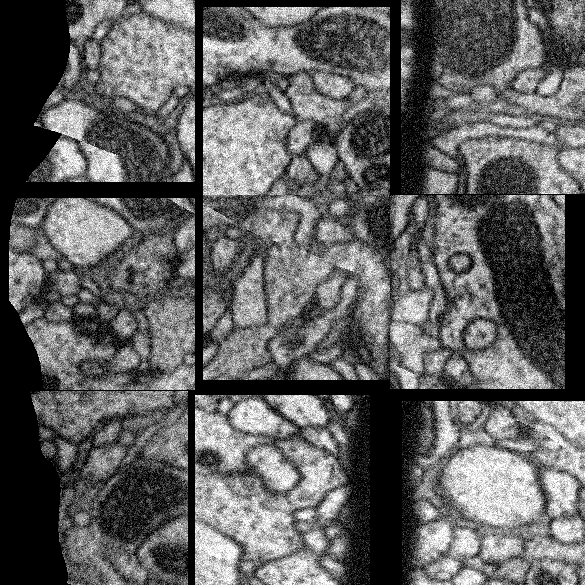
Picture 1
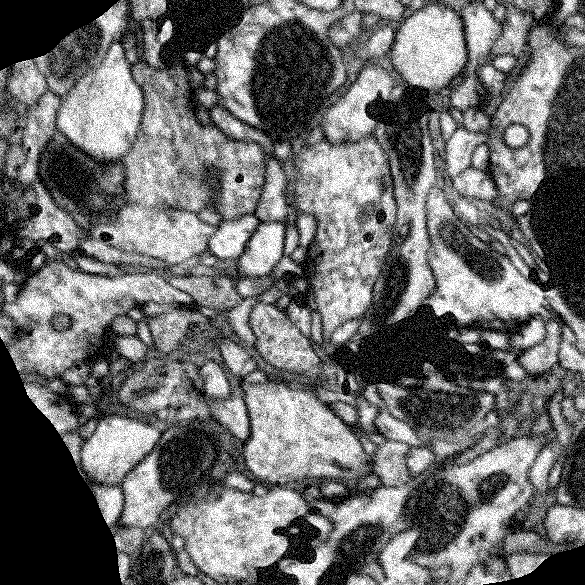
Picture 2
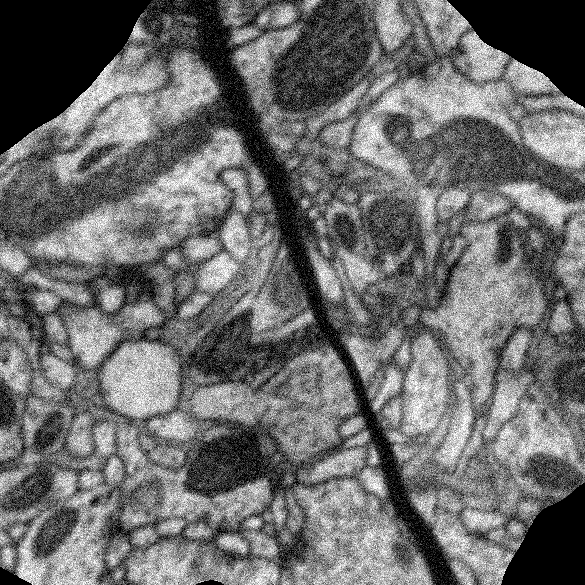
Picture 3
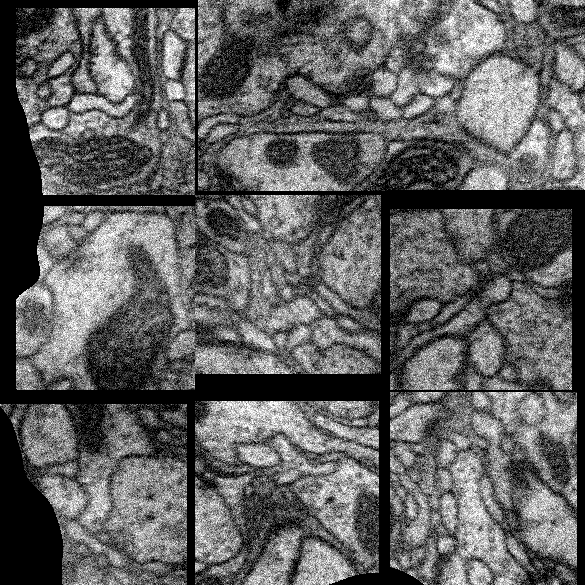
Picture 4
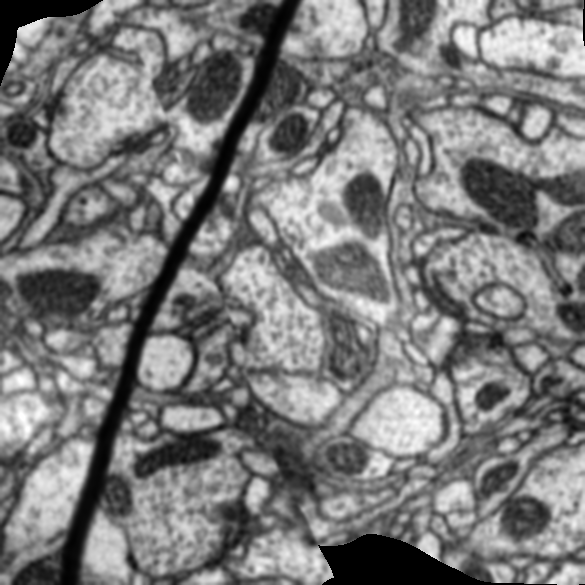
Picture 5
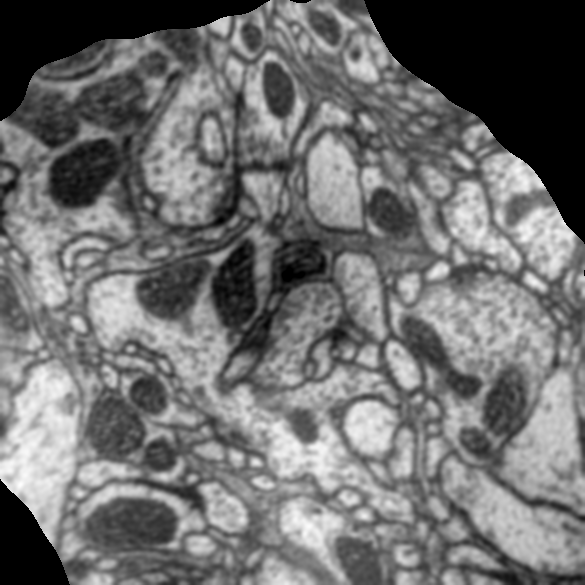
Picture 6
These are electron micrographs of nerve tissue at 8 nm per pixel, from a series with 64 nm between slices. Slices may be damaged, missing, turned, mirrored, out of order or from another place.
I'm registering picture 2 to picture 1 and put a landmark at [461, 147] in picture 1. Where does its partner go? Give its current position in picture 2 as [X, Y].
[577, 352]

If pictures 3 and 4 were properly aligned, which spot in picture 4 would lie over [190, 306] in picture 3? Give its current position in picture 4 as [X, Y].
[422, 103]

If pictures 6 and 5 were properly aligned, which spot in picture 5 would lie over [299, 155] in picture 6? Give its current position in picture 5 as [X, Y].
[437, 394]

